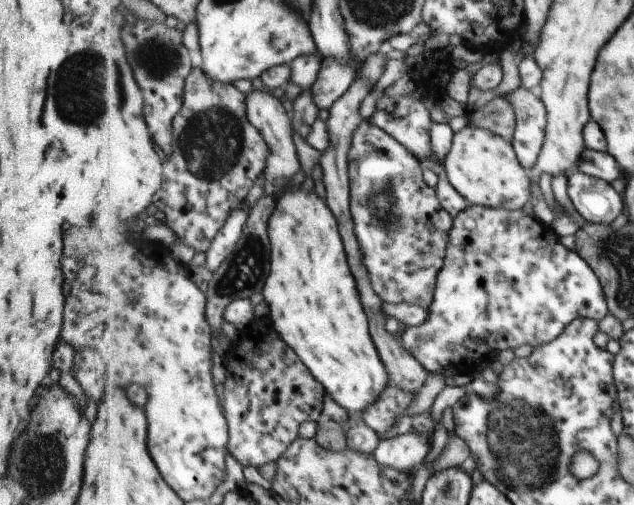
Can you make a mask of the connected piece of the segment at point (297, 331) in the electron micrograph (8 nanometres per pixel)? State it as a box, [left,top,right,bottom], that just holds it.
[263,189,391,416]

